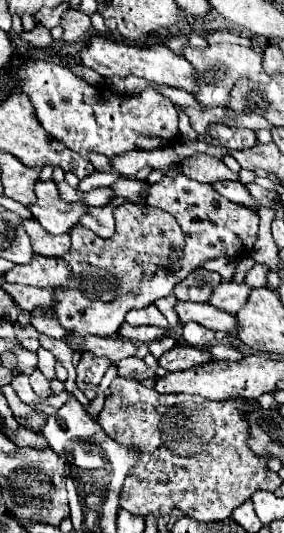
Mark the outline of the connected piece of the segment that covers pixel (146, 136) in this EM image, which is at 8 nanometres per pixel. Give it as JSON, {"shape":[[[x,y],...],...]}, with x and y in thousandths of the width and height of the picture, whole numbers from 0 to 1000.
{"shape":[[[95,114],[60,129],[60,167],[74,167],[123,201],[123,220],[144,238],[243,280],[292,287],[356,287],[370,295],[405,295],[468,280],[539,283],[588,276],[623,265],[623,208],[609,193],[553,174],[546,167],[511,167],[489,182],[447,182],[391,174],[363,163],[320,163],[292,148],[264,144],[243,126],[165,118],[165,114]]]}

